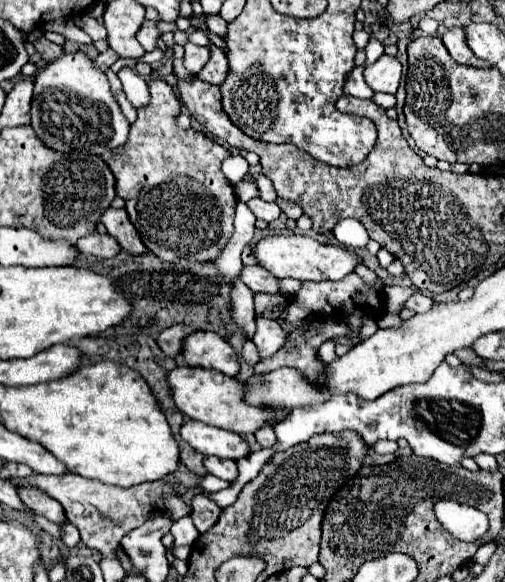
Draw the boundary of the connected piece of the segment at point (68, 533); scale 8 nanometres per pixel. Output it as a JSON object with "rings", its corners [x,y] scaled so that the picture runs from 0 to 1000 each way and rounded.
{"rings":[[[127,902],[123,905],[123,912],[127,912],[127,923],[123,923],[123,930],[135,936],[135,940],[147,940],[154,930],[158,930],[158,916],[154,916],[154,909],[147,905],[147,902]]]}

